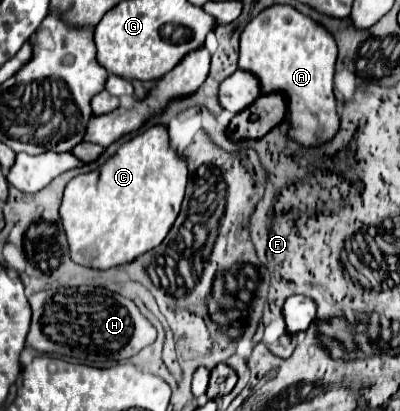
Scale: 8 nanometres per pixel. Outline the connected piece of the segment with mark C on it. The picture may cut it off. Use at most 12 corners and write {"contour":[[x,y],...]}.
{"contour":[[163,126],[75,176],[59,208],[75,264],[163,242],[187,164]]}

